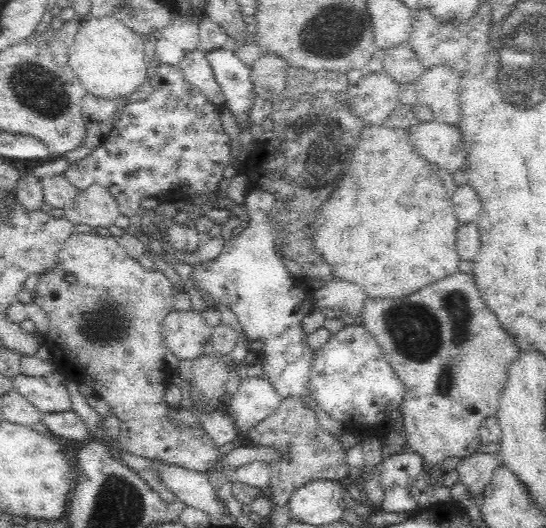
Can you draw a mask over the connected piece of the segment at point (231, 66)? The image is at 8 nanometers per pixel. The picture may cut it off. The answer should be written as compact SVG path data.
M229 45L207 52L207 59L210 63L211 69L213 70L213 75L224 93L226 106L236 118L236 125L238 125L240 130L243 127L249 130L249 108L256 100L251 81L251 66L240 61L240 59L234 55L233 50Z

